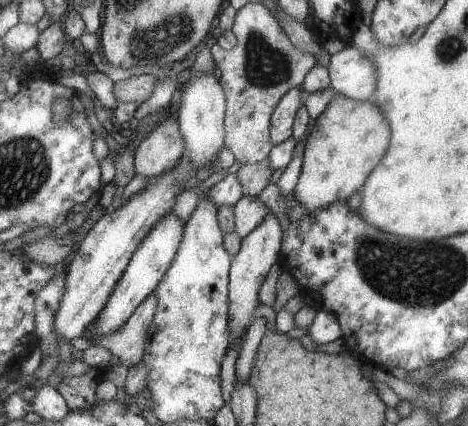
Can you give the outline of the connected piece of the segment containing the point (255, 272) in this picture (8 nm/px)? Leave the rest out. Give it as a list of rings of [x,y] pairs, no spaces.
[[[271,211],[261,220],[261,223],[240,240],[240,248],[231,262],[230,271],[230,336],[239,335],[241,328],[247,324],[251,312],[257,308],[257,290],[267,276],[271,264],[277,260],[279,248],[282,248],[281,223]]]

